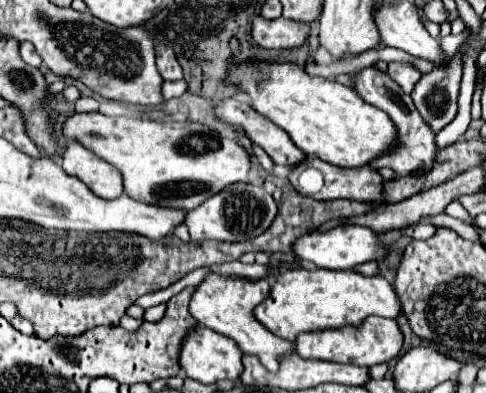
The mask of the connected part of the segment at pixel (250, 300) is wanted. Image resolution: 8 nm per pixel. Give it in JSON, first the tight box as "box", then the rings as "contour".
{"box":[191,275,295,371],"contour":[[[209,275],[205,281],[197,287],[191,299],[191,315],[205,327],[209,327],[215,333],[221,333],[229,339],[233,339],[239,349],[245,355],[257,355],[261,365],[265,365],[269,371],[279,369],[279,359],[295,353],[295,343],[279,339],[273,335],[263,323],[257,321],[253,309],[261,305],[269,297],[269,283],[265,279],[257,283],[247,283],[239,277],[221,277],[221,275]]]}

